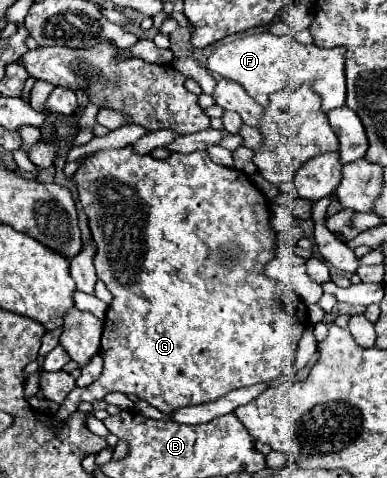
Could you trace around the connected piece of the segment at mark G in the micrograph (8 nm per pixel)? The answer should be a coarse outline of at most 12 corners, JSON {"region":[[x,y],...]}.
{"region":[[206,151],[72,179],[102,375],[168,415],[294,365],[270,203]]}

